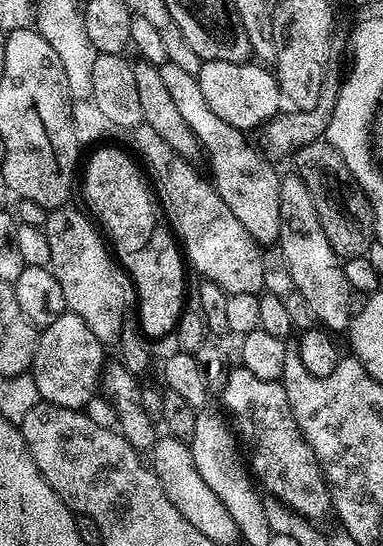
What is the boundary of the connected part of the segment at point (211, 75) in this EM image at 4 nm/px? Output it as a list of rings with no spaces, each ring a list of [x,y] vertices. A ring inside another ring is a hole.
[[[204,60],[197,73],[201,94],[205,102],[209,102],[209,110],[217,114],[217,118],[225,118],[229,126],[244,130],[258,129],[266,120],[276,119],[281,93],[279,81],[274,71],[259,62],[238,64],[237,62],[221,62],[220,60]]]

